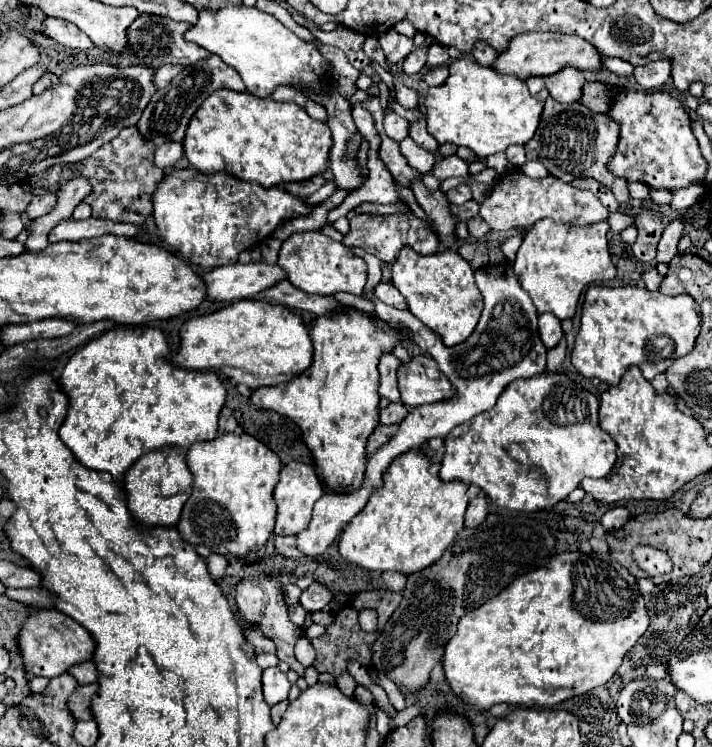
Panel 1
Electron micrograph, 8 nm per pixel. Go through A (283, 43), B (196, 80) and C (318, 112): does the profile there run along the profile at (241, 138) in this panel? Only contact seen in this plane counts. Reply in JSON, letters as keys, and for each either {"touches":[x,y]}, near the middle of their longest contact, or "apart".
{"A":{"touches":[255,95]},"B":{"touches":[203,101]},"C":{"touches":[313,117]}}

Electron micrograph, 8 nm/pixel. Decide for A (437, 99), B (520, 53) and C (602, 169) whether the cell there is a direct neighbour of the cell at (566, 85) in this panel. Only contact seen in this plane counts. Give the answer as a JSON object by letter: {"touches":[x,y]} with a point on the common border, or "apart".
{"A":{"touches":[537,91]},"B":{"touches":[555,72]},"C":{"touches":[563,102]}}

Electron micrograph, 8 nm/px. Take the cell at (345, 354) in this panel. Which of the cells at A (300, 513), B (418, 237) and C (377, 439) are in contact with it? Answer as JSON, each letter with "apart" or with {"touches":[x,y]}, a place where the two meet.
{"A":{"touches":[319,477]},"B":"apart","C":{"touches":[367,439]}}

